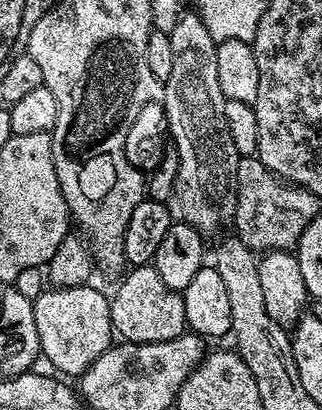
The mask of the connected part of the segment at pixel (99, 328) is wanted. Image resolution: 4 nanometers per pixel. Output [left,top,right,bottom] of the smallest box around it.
[32,283,114,374]

